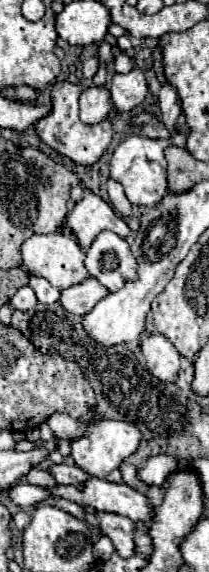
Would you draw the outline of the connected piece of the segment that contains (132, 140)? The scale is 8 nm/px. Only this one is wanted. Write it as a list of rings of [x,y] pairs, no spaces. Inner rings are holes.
[[[176,133],[171,139],[129,136],[117,146],[117,150],[111,158],[111,178],[123,186],[125,196],[131,204],[153,208],[163,200],[163,196],[167,194],[167,160],[163,156],[163,150],[177,143],[186,144],[184,134]]]

